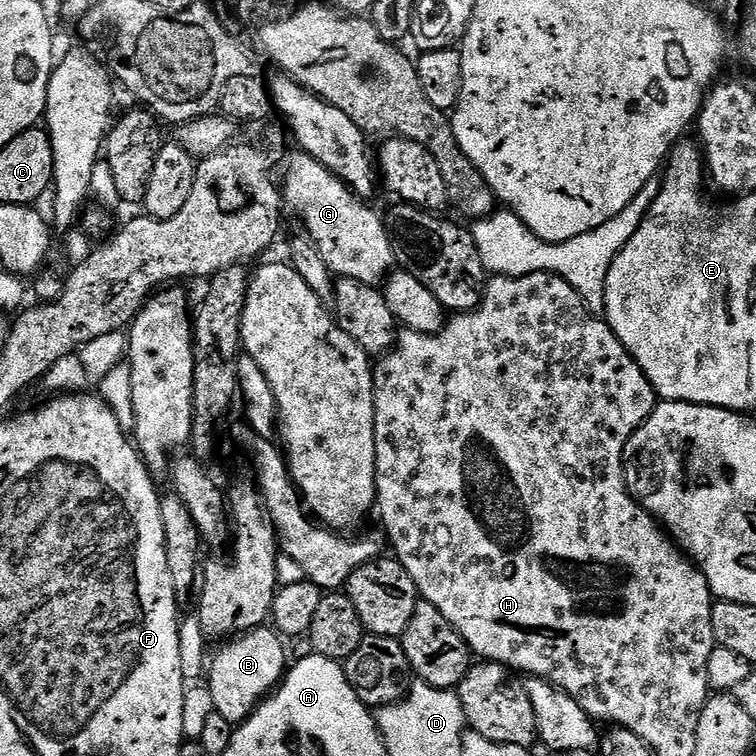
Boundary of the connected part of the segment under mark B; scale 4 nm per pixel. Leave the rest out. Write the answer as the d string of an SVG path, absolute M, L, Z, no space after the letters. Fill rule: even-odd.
M272 626L252 628L239 636L221 643L220 648L210 660L206 672L208 696L212 699L211 707L228 719L233 726L239 726L251 716L261 700L272 695L280 687L289 667L288 652L284 649L285 641Z

